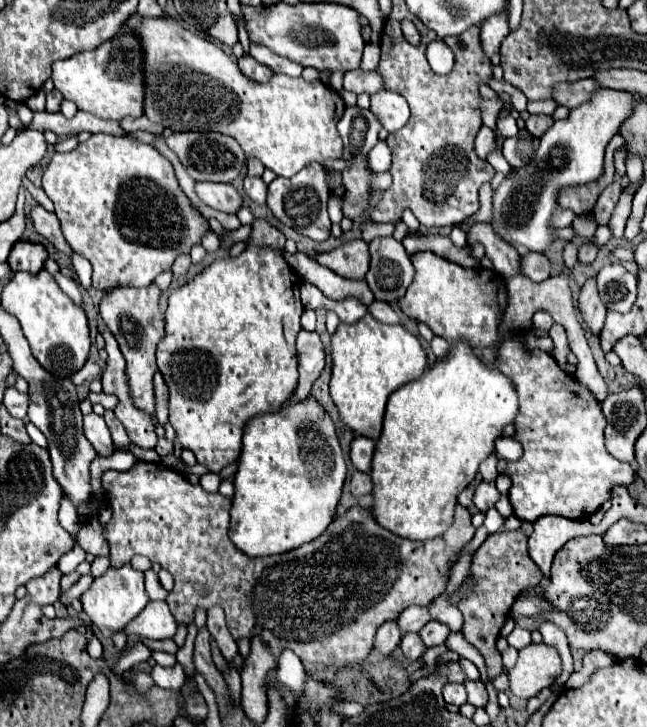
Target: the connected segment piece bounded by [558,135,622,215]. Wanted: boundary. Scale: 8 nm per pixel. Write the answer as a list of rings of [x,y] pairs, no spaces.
[[[614,137],[614,141],[606,147],[606,163],[604,163],[604,173],[602,177],[598,177],[598,181],[590,183],[590,185],[574,185],[574,189],[562,189],[562,193],[558,193],[558,205],[564,209],[572,209],[576,215],[584,215],[590,213],[594,207],[594,201],[598,199],[600,191],[612,183],[614,179],[614,163],[612,163],[612,153],[622,145],[620,143],[622,137]]]

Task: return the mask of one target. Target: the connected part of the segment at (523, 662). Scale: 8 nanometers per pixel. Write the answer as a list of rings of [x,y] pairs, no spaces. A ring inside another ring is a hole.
[[[530,643],[520,651],[516,665],[508,671],[510,691],[516,697],[530,699],[544,687],[550,687],[562,673],[562,659],[556,647],[544,643]]]

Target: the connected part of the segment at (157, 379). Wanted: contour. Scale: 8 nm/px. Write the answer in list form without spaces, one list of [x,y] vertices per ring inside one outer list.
[[[156,371],[154,375],[154,391],[156,391],[156,415],[160,425],[164,425],[168,421],[168,387],[160,371]]]

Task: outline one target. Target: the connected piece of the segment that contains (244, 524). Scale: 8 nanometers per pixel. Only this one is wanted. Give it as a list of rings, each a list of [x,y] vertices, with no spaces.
[[[312,397],[300,403],[290,403],[278,413],[254,417],[244,429],[242,455],[238,459],[238,471],[234,475],[234,497],[228,529],[232,543],[248,557],[270,557],[314,541],[334,519],[344,479],[346,463],[334,423],[326,415],[322,405],[318,405]]]

